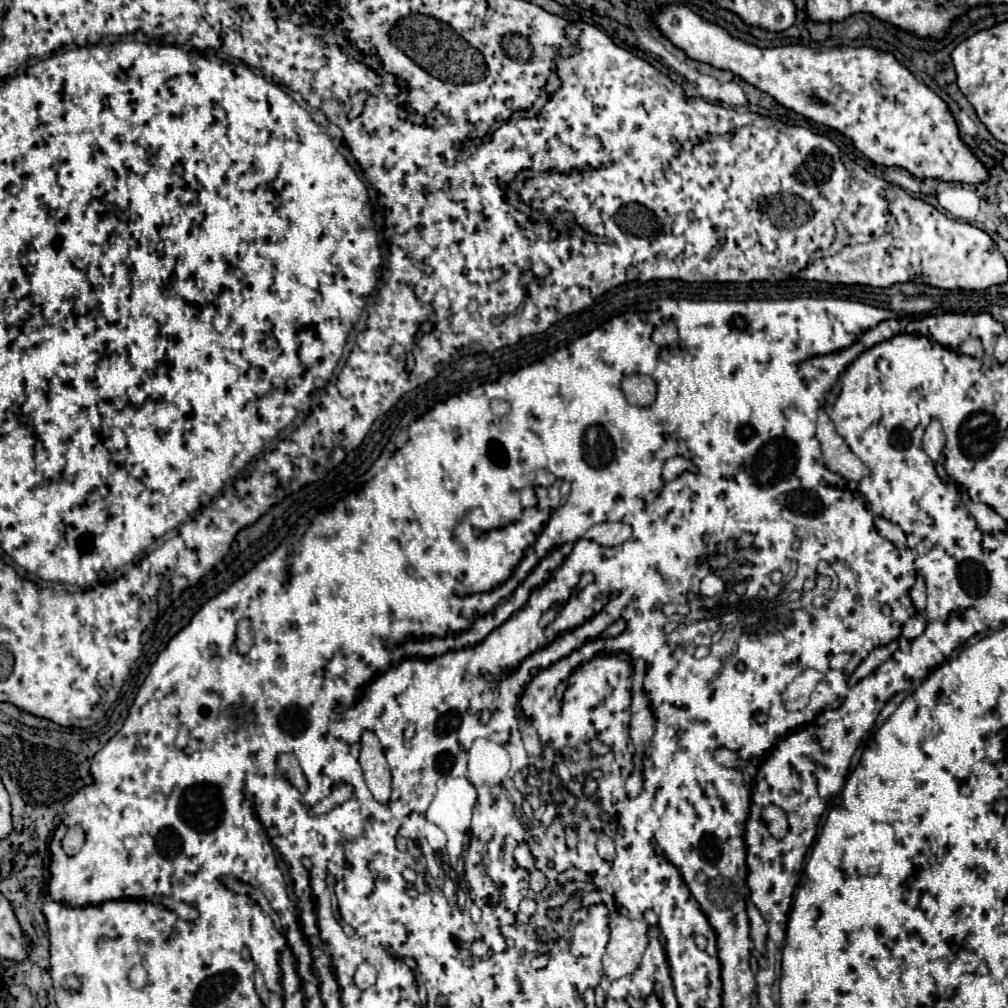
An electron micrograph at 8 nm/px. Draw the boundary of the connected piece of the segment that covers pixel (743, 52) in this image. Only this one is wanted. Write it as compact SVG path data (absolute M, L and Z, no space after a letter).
M663 6L653 16L659 32L673 42L679 50L683 50L691 60L711 64L719 70L729 70L741 76L745 82L773 96L785 108L829 128L845 134L859 152L863 152L869 160L881 166L899 166L909 170L917 178L939 178L945 182L965 182L965 184L981 184L989 180L989 172L985 164L973 154L973 150L961 140L957 122L949 112L947 102L943 102L927 84L919 82L891 52L883 52L873 46L837 46L815 50L809 46L793 44L793 46L777 46L777 48L757 48L749 42L733 38L725 28L697 16L687 6Z

